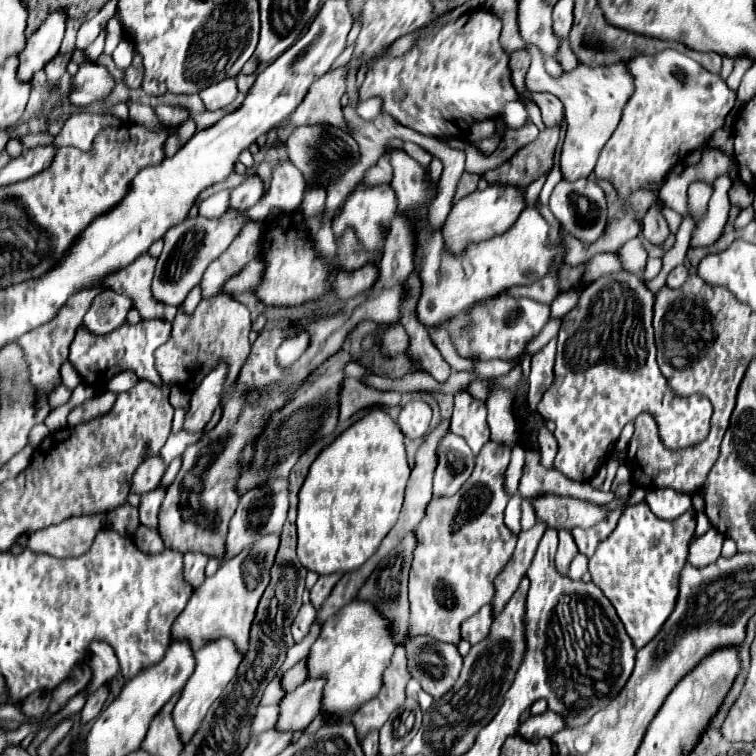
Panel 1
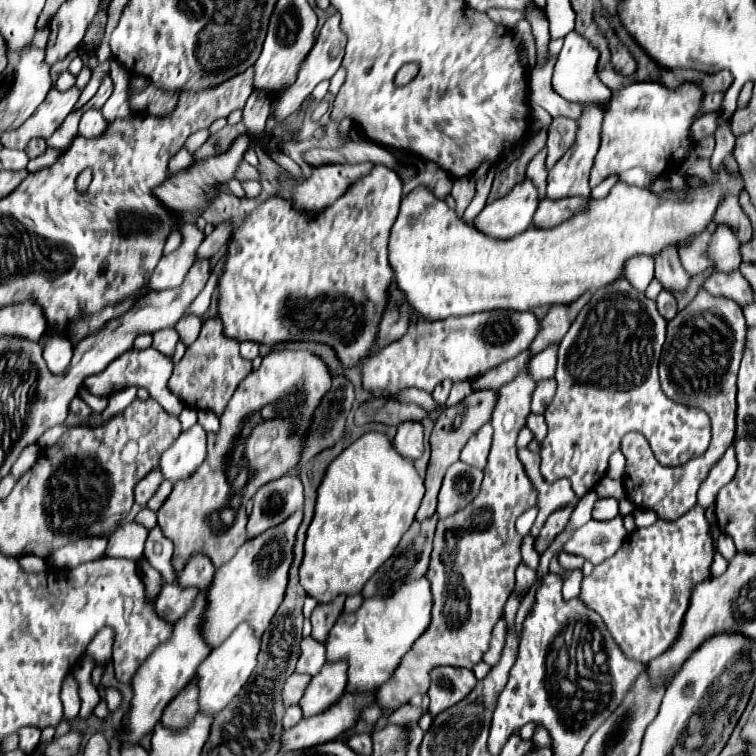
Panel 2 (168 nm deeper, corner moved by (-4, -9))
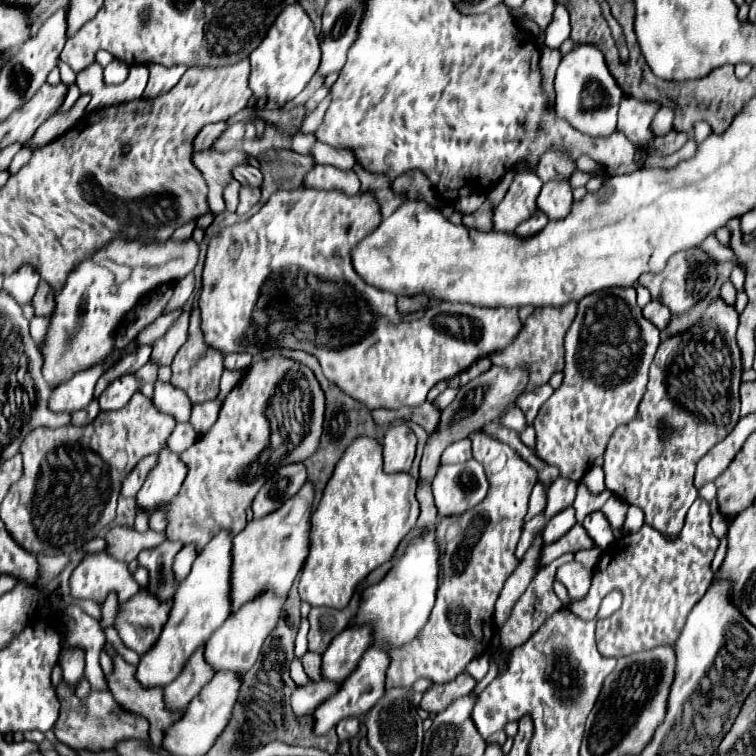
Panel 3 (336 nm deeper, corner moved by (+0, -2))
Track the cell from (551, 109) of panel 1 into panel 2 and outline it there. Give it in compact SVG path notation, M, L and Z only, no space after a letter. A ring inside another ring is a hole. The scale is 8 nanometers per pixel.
M557 117L549 125L549 137L547 137L547 169L551 169L563 153L575 143L577 135L577 123L567 117Z

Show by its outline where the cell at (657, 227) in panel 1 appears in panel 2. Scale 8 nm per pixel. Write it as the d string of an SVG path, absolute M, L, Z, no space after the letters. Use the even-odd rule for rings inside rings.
M667 249L667 253L659 253L655 259L655 279L669 293L683 293L689 287L691 275L683 269L679 253L675 253L675 249Z

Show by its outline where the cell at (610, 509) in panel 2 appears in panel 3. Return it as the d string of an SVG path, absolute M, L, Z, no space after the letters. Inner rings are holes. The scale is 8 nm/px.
M601 510L587 514L585 520L583 520L583 526L585 526L587 534L591 536L591 540L595 542L597 548L605 550L613 542L613 530L609 526L607 516Z

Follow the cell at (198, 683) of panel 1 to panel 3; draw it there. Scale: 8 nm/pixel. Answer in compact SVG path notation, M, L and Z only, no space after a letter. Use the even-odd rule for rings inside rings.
M265 592L257 598L253 598L251 602L243 604L235 614L231 614L223 626L219 630L215 630L215 634L207 640L205 644L205 660L207 664L219 672L219 670L233 670L233 674L247 674L247 670L255 664L255 660L259 658L263 640L273 632L281 610L283 610L283 602L285 598L275 596L273 592Z

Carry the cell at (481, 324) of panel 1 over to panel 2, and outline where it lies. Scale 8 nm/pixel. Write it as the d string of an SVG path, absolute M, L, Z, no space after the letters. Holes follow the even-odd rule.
M381 165L373 167L367 177L355 181L345 195L319 213L303 213L283 197L269 197L229 239L227 259L217 279L217 311L223 323L223 335L239 343L253 341L261 345L289 341L325 343L333 347L343 369L359 367L361 385L365 391L383 399L397 399L399 393L409 387L433 393L433 389L445 379L475 379L499 363L523 353L539 331L539 321L531 311L473 313L465 317L447 317L443 321L419 317L419 321L411 325L401 339L379 351L373 349L393 283L393 273L387 261L387 237L399 213L399 203L401 179L397 173L383 169Z

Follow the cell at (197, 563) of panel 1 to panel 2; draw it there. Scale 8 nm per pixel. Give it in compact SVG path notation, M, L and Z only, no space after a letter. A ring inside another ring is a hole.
M177 583L163 585L159 599L155 601L155 613L159 613L159 617L163 617L165 621L175 621L183 617L183 613L193 605L197 593L197 587L181 589Z

